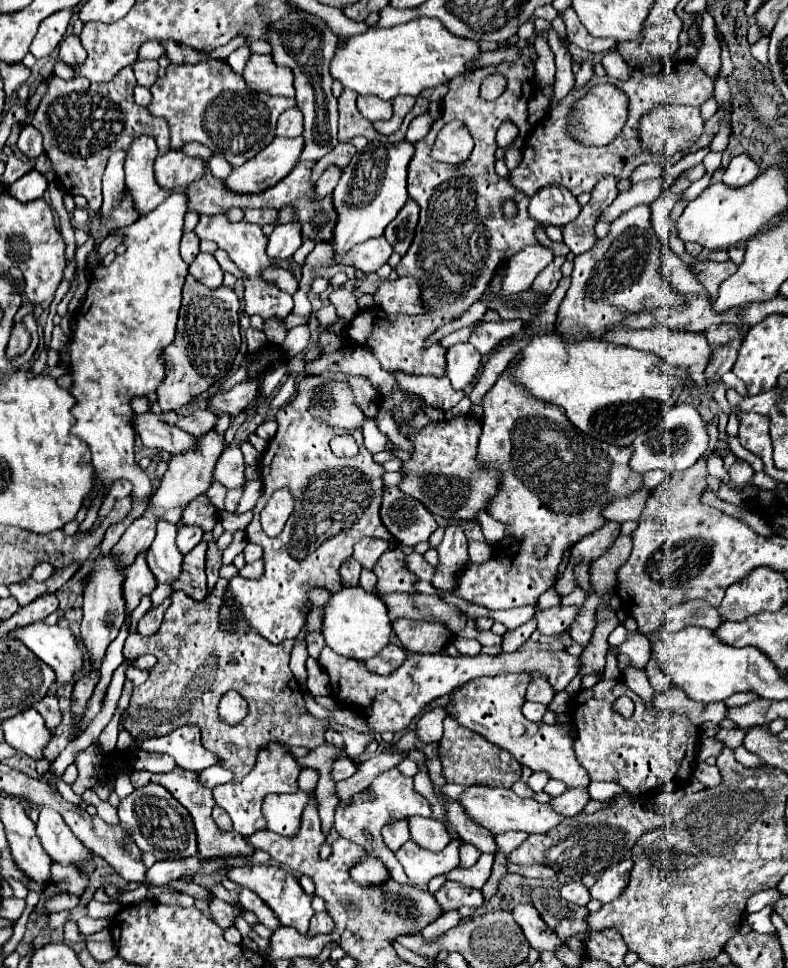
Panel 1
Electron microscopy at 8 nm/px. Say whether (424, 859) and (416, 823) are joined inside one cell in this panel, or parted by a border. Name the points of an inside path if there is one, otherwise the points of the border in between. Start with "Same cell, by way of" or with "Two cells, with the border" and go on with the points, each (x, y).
Two cells, with the border (410, 839), (421, 846), (421, 848), (426, 848), (431, 852), (441, 852), (441, 850), (444, 850), (449, 845), (452, 839)

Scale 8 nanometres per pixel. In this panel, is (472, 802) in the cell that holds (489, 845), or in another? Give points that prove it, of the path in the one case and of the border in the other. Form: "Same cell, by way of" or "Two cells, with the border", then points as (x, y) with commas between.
Two cells, with the border (454, 799), (455, 802), (462, 806), (465, 816), (471, 822), (487, 828), (489, 832), (495, 835)

